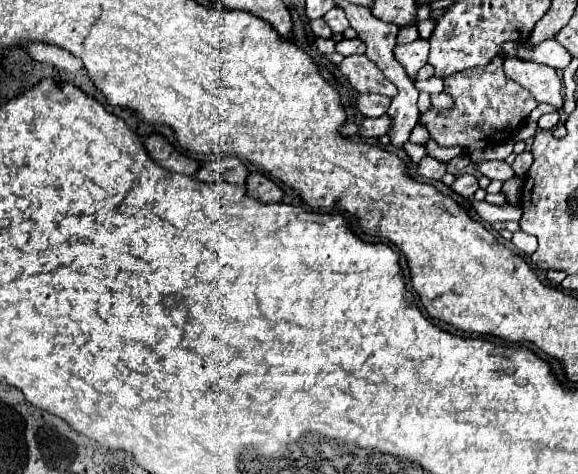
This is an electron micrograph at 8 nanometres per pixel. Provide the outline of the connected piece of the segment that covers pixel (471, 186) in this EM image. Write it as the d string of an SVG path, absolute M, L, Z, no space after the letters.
M461 174L461 176L451 184L451 188L453 188L453 192L461 194L463 198L471 198L473 192L479 188L479 184L477 184L477 178L475 178L473 174Z

